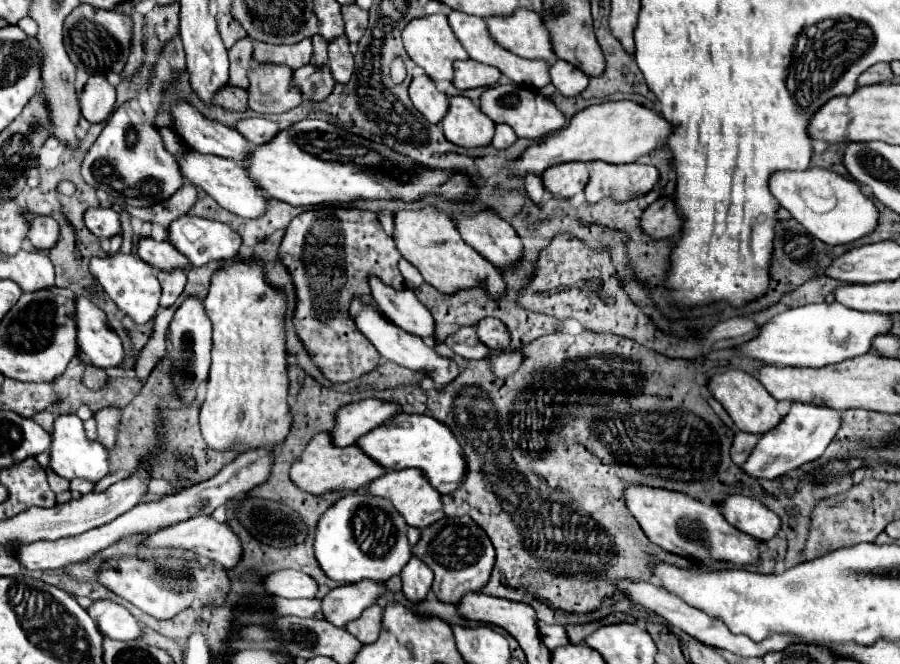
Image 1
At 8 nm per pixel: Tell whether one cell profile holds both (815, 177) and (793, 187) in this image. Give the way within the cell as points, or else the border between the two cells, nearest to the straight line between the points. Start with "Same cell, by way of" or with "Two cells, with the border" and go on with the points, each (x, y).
Same cell, by way of (790, 182)

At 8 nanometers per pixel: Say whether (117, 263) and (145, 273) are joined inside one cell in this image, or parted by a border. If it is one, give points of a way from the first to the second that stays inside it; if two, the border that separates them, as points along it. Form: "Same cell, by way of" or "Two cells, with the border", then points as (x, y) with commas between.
Same cell, by way of (129, 274)

